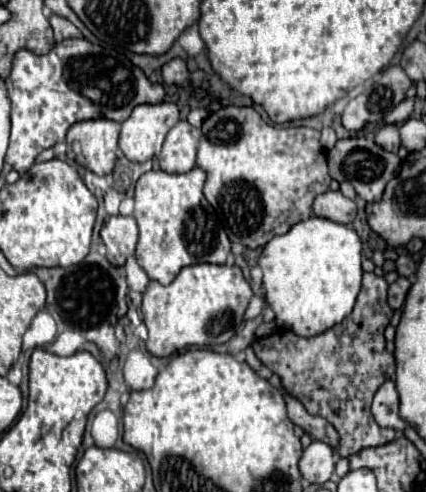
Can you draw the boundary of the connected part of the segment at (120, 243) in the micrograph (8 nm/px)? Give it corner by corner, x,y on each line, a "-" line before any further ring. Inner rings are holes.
116,215
110,217
108,223
102,227
100,237
106,245
106,259
114,267
122,267
128,257
134,255
138,243
138,225
134,217

